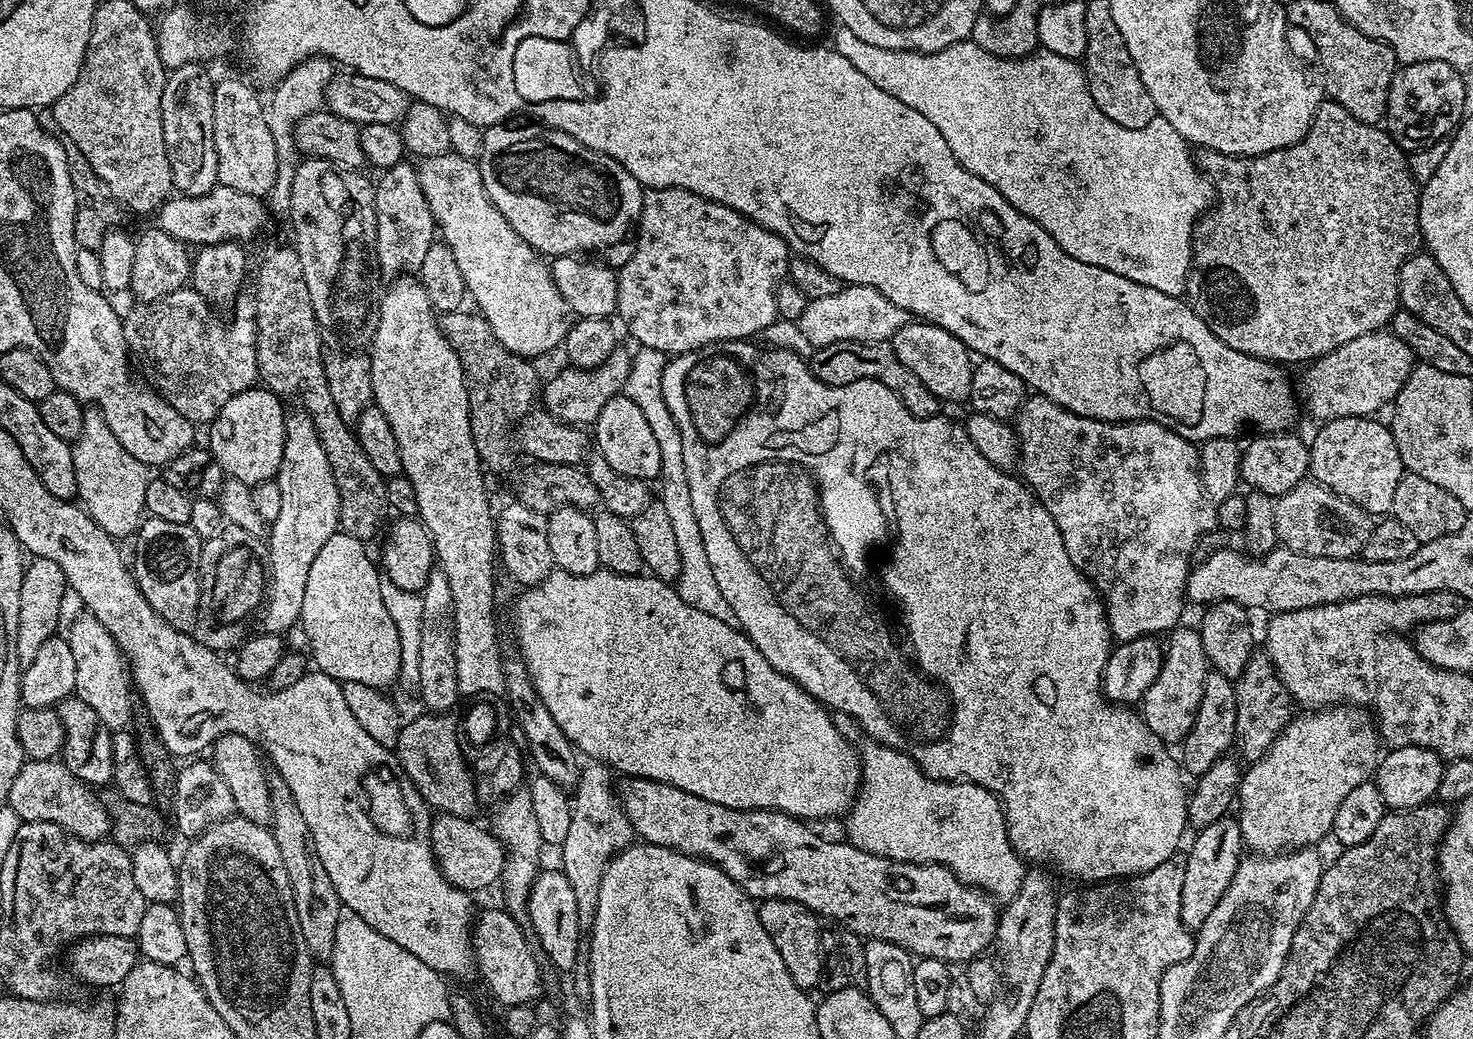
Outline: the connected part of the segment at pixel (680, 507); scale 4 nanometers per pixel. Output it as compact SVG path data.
M637 347L635 351L630 374L626 378L622 392L640 407L646 422L650 422L650 430L654 430L654 438L658 438L658 451L662 453L658 498L666 506L666 514L670 517L670 523L674 525L678 554L682 554L680 579L674 584L676 593L682 598L682 602L694 606L694 610L702 610L702 614L710 614L710 618L718 618L718 622L735 625L736 615L734 610L730 610L730 602L726 602L718 581L714 579L710 558L706 558L706 545L702 542L702 530L698 530L698 518L694 518L694 502L690 502L690 482L686 482L686 462L682 462L682 434L662 398L665 353L642 347Z

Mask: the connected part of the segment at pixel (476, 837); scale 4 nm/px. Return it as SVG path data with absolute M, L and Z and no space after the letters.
M439 813L432 821L432 852L440 873L454 888L461 888L469 894L477 894L499 881L504 873L504 844L487 827L478 825L466 816L451 816Z

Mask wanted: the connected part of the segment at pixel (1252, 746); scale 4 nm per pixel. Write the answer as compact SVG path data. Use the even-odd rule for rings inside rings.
M1264 650L1253 651L1245 669L1234 683L1238 702L1238 718L1234 718L1234 752L1241 761L1255 762L1266 755L1270 746L1274 746L1293 715L1294 701Z

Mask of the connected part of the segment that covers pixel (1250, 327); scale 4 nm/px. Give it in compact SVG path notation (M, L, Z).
M1331 98L1321 99L1314 114L1310 130L1297 144L1282 150L1270 150L1270 154L1257 156L1231 156L1218 150L1201 148L1195 153L1197 168L1207 176L1212 184L1215 204L1209 208L1192 231L1192 268L1188 271L1186 299L1188 304L1210 326L1219 340L1226 342L1234 350L1259 360L1271 360L1281 366L1300 364L1317 360L1320 356L1362 338L1362 334L1381 331L1391 321L1401 307L1400 271L1405 262L1421 247L1420 239L1420 188L1408 169L1408 158L1404 149L1399 148L1394 138L1383 127L1366 122L1358 122L1350 110L1346 110Z

